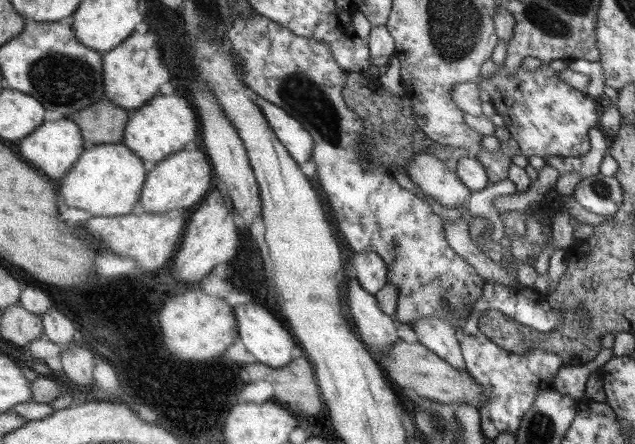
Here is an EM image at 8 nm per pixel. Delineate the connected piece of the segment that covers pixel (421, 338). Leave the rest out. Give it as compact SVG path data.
M428 316L423 320L416 320L411 328L416 332L418 341L431 349L431 352L438 353L455 369L461 372L466 370L466 361L454 324L443 320L440 316Z

